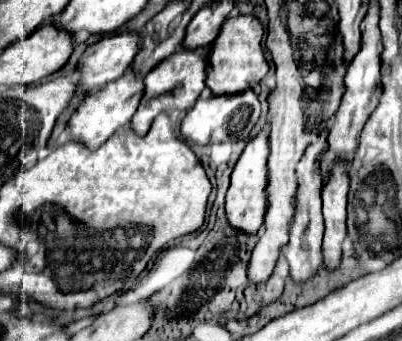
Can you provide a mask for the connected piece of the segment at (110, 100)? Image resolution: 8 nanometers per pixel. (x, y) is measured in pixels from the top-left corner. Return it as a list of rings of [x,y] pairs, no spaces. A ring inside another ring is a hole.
[[[130,66],[122,78],[108,82],[104,88],[86,96],[86,100],[80,104],[76,114],[70,118],[68,126],[72,130],[72,138],[82,140],[90,148],[98,148],[118,128],[124,128],[126,124],[130,124],[130,120],[132,120],[132,116],[134,116],[134,112],[142,100],[142,94],[144,94],[144,82],[142,80],[144,80],[144,76]]]

